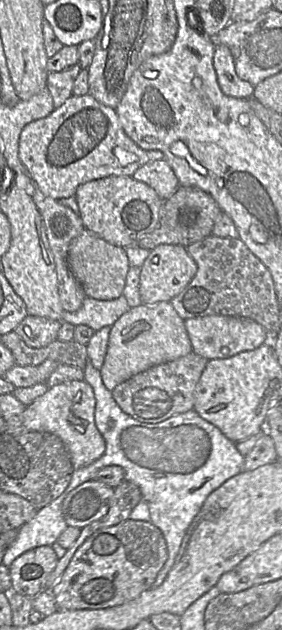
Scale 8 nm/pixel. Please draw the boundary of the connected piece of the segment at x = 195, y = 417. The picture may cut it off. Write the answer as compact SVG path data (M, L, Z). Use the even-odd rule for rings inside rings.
M89 362L83 372L83 380L90 384L94 391L96 400L94 420L106 443L103 455L86 466L92 470L95 469L93 475L86 481L93 480L100 469L116 465L124 469L124 480L139 487L142 501L149 507L150 522L160 529L168 549L167 561L153 583L153 587L158 587L171 570L183 538L206 498L225 481L243 471L245 456L237 450L235 442L228 439L219 428L204 420L195 410L171 416L158 423L145 423L132 418L122 411L114 400L111 391L105 387L100 369L94 368Z

